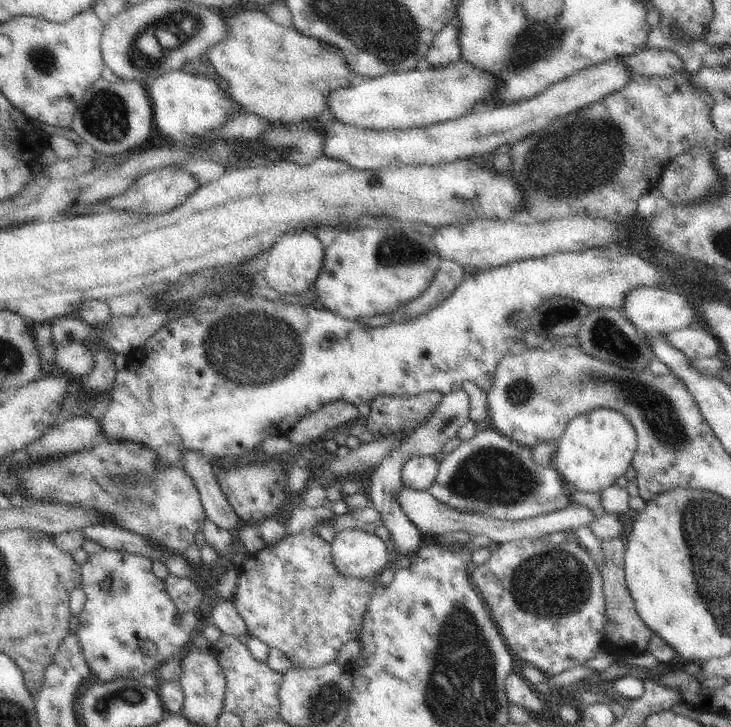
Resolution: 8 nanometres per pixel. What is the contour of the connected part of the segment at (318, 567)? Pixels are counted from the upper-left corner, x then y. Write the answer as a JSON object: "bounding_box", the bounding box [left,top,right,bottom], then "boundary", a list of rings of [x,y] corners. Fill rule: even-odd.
{"bounding_box":[232,529,377,669],"boundary":[[[308,529],[248,555],[238,571],[238,586],[232,602],[246,623],[248,638],[258,638],[270,649],[281,650],[294,667],[301,669],[317,669],[334,663],[340,648],[358,639],[364,614],[377,586],[377,581],[342,576],[332,562],[331,544]]]}

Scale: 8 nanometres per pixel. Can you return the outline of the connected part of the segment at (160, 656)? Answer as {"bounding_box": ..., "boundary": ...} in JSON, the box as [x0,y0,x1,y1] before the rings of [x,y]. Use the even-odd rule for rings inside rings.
{"bounding_box":[76,549,201,681],"boundary":[[[102,549],[88,557],[81,566],[80,587],[86,594],[84,608],[78,615],[76,636],[80,640],[84,658],[98,679],[112,681],[120,677],[141,680],[148,672],[155,672],[162,662],[180,652],[192,641],[201,624],[195,611],[184,612],[172,600],[165,581],[160,580],[153,571],[153,562],[140,556],[122,551]],[[148,640],[157,646],[157,654],[148,656],[141,651],[140,641]]]}

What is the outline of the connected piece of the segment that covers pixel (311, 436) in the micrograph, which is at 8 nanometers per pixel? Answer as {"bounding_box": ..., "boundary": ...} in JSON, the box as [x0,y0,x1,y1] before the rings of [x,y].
{"bounding_box":[286,400,360,445],"boundary":[[[336,400],[302,418],[286,432],[286,436],[292,444],[308,445],[323,434],[330,436],[336,428],[354,422],[356,418],[360,418],[356,406],[344,400]]]}

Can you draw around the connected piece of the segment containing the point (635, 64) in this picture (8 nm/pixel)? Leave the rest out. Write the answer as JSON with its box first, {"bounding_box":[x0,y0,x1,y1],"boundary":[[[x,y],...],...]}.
{"bounding_box":[622,50,684,77],"boundary":[[[637,50],[634,54],[622,56],[622,62],[634,76],[673,77],[684,72],[684,62],[671,50]]]}

